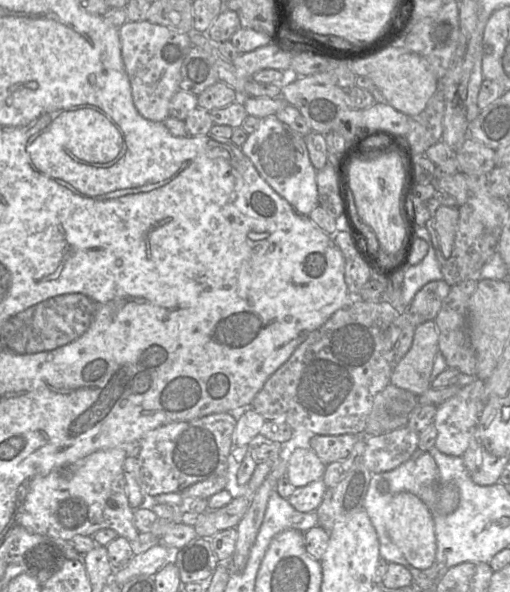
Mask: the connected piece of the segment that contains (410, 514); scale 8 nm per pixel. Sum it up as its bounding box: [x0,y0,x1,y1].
[385,492,437,569]

